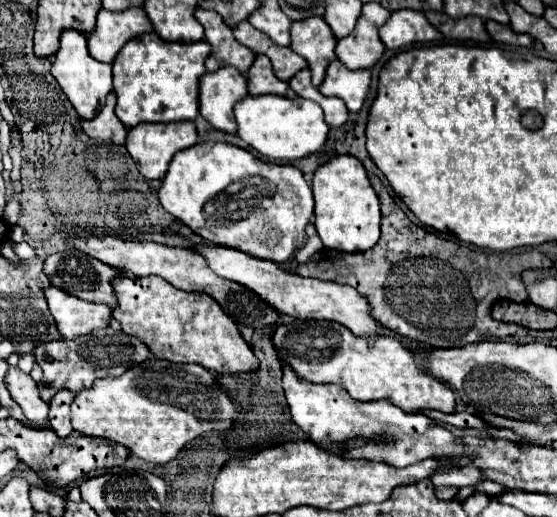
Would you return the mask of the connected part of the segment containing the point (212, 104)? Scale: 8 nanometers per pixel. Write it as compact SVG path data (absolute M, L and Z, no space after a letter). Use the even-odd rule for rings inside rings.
M220 67L200 77L200 115L224 133L236 133L234 105L248 95L246 77L236 67Z

